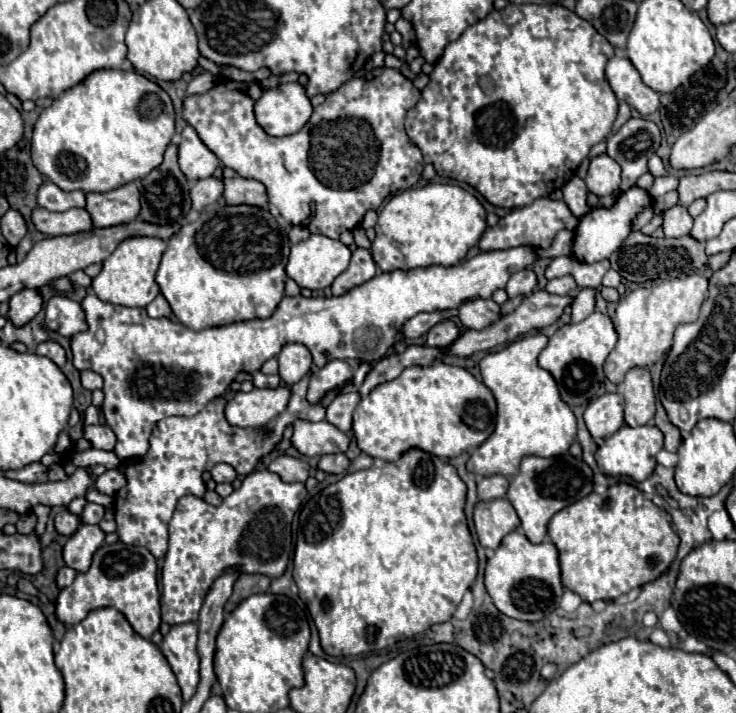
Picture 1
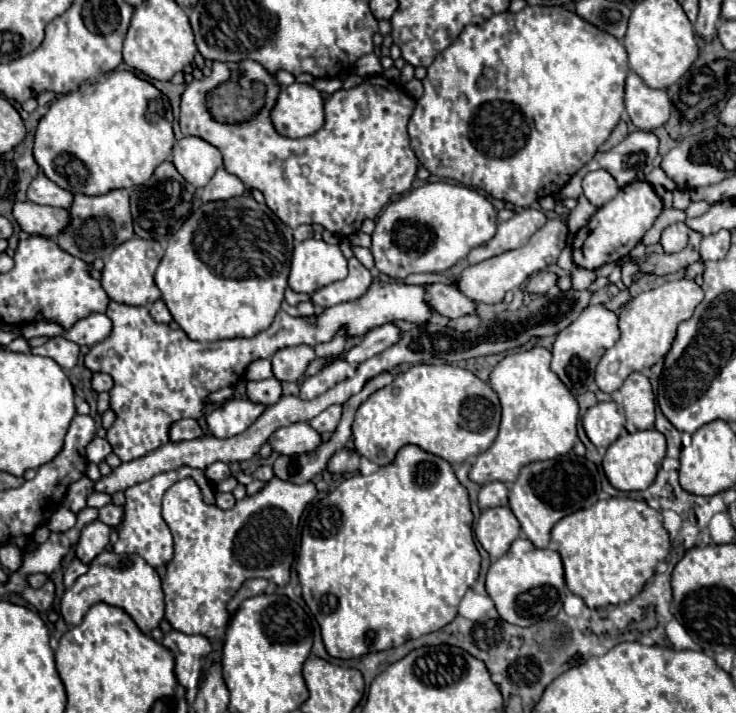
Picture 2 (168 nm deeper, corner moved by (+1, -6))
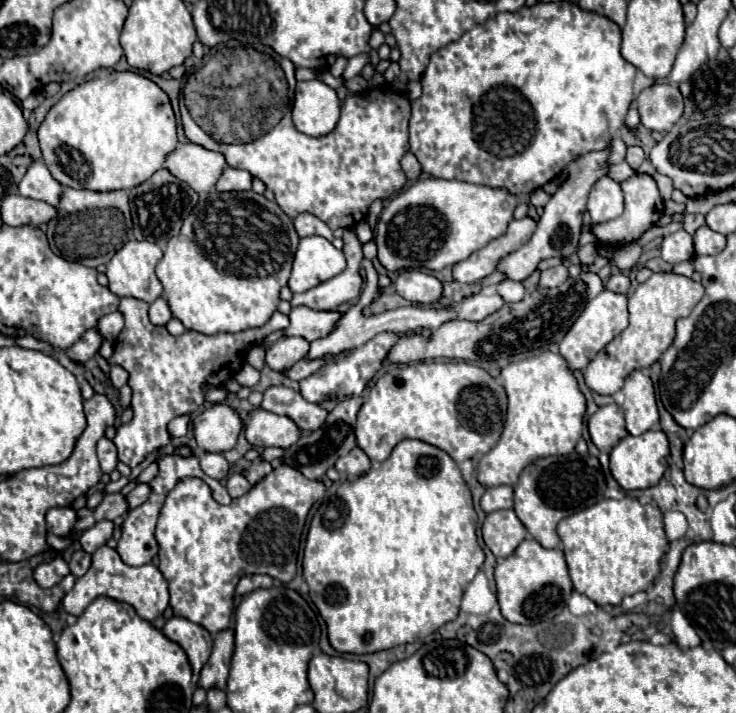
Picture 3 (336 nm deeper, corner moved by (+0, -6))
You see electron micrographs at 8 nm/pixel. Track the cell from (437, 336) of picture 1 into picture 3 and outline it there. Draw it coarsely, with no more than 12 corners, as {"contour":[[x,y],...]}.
{"contour":[[478,293],[460,303],[458,319],[482,321],[504,305],[496,295]]}

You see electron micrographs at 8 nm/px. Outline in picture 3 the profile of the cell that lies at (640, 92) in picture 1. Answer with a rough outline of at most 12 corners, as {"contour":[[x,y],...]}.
{"contour":[[654,83],[636,99],[642,125],[670,131],[684,113],[676,85]]}

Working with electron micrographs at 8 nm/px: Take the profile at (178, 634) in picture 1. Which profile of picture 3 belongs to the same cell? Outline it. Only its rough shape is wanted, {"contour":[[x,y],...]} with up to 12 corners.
{"contour":[[184,617],[162,633],[186,651],[194,675],[212,653],[212,635]]}

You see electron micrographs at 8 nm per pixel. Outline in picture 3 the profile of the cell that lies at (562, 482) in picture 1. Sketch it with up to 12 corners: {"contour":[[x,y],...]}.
{"contour":[[596,457],[528,465],[514,511],[542,547],[558,521],[604,499]]}

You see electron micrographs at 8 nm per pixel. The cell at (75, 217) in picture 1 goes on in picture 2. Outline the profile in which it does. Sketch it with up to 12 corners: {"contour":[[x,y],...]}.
{"contour":[[17,203],[13,215],[29,235],[53,239],[71,215],[67,209]]}

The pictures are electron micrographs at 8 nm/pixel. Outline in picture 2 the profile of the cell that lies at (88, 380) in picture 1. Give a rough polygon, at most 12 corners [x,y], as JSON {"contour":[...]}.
{"contour":[[95,373],[91,387],[97,393],[109,391],[113,379],[105,373]]}

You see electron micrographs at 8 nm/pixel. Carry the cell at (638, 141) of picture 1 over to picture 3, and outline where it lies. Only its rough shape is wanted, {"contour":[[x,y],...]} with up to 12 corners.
{"contour":[[628,147],[626,161],[634,171],[646,155],[640,147]]}

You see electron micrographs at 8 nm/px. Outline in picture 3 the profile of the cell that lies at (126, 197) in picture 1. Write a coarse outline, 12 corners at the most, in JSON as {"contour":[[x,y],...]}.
{"contour":[[62,185],[50,249],[104,265],[132,237],[126,191]]}

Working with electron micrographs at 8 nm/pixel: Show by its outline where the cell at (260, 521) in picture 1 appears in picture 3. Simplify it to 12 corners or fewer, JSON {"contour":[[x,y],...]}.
{"contour":[[286,463],[230,505],[182,479],[156,525],[174,615],[230,627],[244,575],[296,575],[324,495]]}

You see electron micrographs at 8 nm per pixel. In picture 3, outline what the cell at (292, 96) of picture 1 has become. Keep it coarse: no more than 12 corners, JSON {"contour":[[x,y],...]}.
{"contour":[[298,81],[292,119],[306,135],[328,135],[340,119],[336,91]]}

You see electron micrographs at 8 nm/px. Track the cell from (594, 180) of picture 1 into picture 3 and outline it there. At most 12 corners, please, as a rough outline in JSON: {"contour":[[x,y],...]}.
{"contour":[[602,177],[590,191],[592,223],[616,219],[624,209],[622,189]]}

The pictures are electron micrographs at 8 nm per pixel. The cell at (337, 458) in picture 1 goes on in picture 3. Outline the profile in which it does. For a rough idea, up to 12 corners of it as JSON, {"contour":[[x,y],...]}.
{"contour":[[360,447],[336,461],[340,473],[358,477],[370,469]]}

